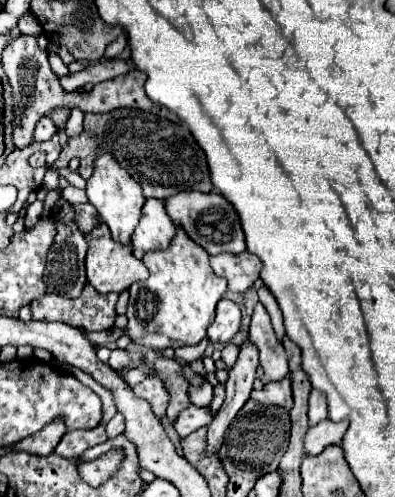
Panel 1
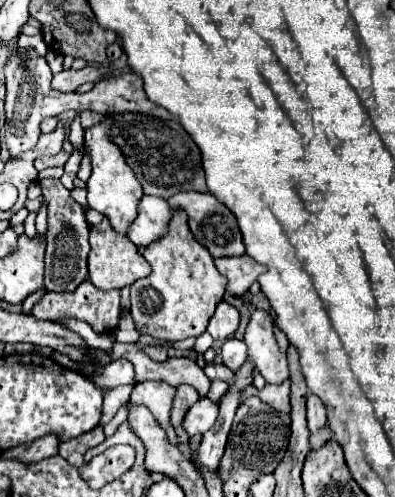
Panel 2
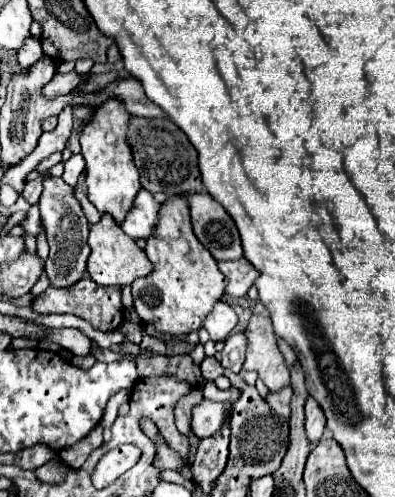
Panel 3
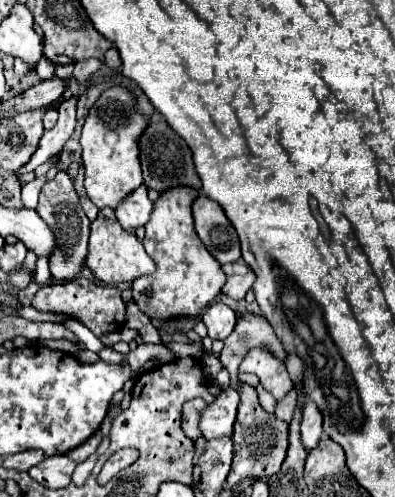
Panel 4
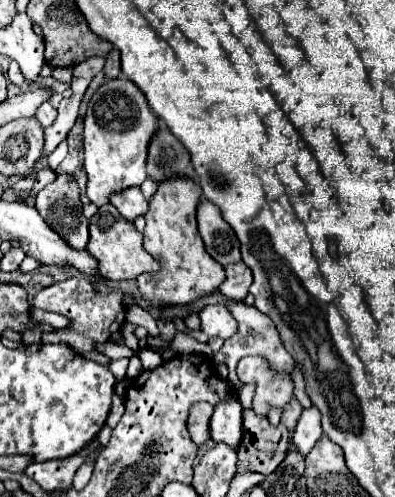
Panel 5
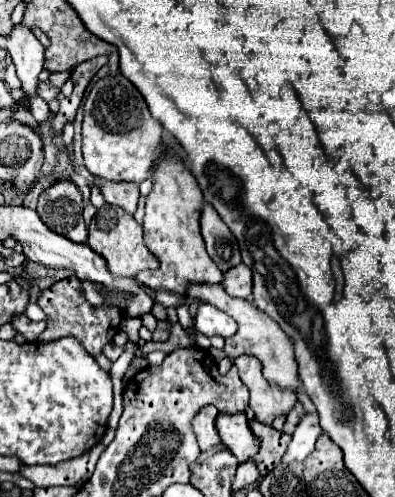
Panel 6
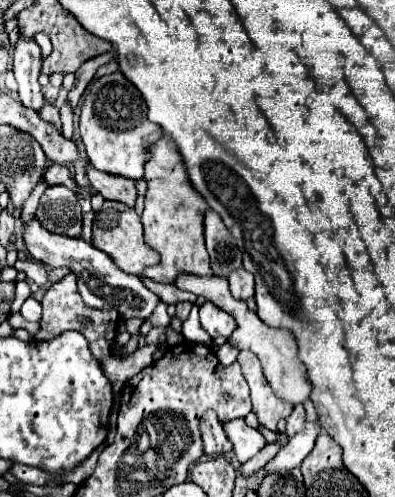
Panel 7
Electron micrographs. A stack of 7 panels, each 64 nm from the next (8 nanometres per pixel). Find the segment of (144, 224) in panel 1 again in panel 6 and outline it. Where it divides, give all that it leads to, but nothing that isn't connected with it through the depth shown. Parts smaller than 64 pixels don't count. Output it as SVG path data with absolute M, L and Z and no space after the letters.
M94 178L94 182L98 184L102 196L106 198L106 202L122 206L126 212L134 214L136 212L136 204L138 204L138 184L132 182L110 182L110 180L102 180L102 178Z

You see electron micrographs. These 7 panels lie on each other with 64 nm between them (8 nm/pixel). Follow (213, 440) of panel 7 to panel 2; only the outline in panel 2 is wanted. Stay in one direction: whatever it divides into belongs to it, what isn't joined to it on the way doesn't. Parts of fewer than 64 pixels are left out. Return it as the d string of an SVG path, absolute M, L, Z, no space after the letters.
M188 384L178 386L176 400L174 400L174 406L172 406L172 426L174 426L174 428L182 428L184 416L186 416L188 408L190 408L196 400L200 400L200 394L196 392L196 388L192 388L192 386L188 386Z

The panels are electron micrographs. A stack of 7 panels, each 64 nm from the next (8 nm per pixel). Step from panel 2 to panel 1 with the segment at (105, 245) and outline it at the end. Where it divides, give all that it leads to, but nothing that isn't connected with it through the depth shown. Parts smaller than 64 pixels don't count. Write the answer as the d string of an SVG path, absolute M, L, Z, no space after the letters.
M98 224L90 234L86 234L88 240L88 256L86 256L86 274L88 274L88 282L102 294L108 292L122 292L126 288L130 288L134 282L138 280L146 280L148 278L148 268L144 266L142 260L138 260L132 254L132 246L130 244L122 244L116 242L110 234L108 224Z

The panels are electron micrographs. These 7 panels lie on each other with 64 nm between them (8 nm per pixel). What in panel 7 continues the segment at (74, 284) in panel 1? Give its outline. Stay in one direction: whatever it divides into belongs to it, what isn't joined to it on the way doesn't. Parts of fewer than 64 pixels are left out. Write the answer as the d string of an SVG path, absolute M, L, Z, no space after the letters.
M48 186L36 212L40 224L54 234L80 236L82 212L76 194L64 186Z

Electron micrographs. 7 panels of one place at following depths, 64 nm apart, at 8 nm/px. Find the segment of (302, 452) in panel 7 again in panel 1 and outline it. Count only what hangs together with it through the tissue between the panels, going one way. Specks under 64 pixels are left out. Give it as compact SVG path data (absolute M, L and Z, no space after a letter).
M316 390L310 392L308 418L310 418L310 426L316 426L318 422L322 422L322 420L328 418L328 404L326 404L324 396L320 396L320 392L316 392Z

